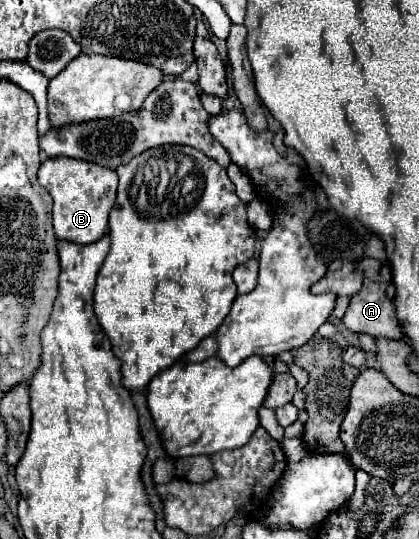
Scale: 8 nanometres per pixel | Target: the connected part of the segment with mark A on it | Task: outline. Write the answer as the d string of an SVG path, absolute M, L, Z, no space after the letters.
M363 258L357 264L359 272L363 272L363 288L351 296L349 308L343 316L343 324L351 330L351 332L365 332L371 334L373 338L381 336L381 338L401 338L401 328L397 324L395 318L395 308L393 308L393 300L385 294L387 286L391 284L391 266L389 262L381 262L381 260L373 260L373 258Z

